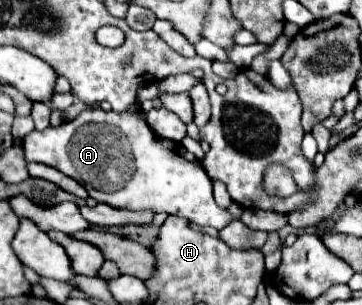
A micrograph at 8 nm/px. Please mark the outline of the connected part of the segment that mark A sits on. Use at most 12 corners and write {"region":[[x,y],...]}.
{"region":[[138,112],[22,140],[26,162],[130,212],[224,228],[212,180]]}

